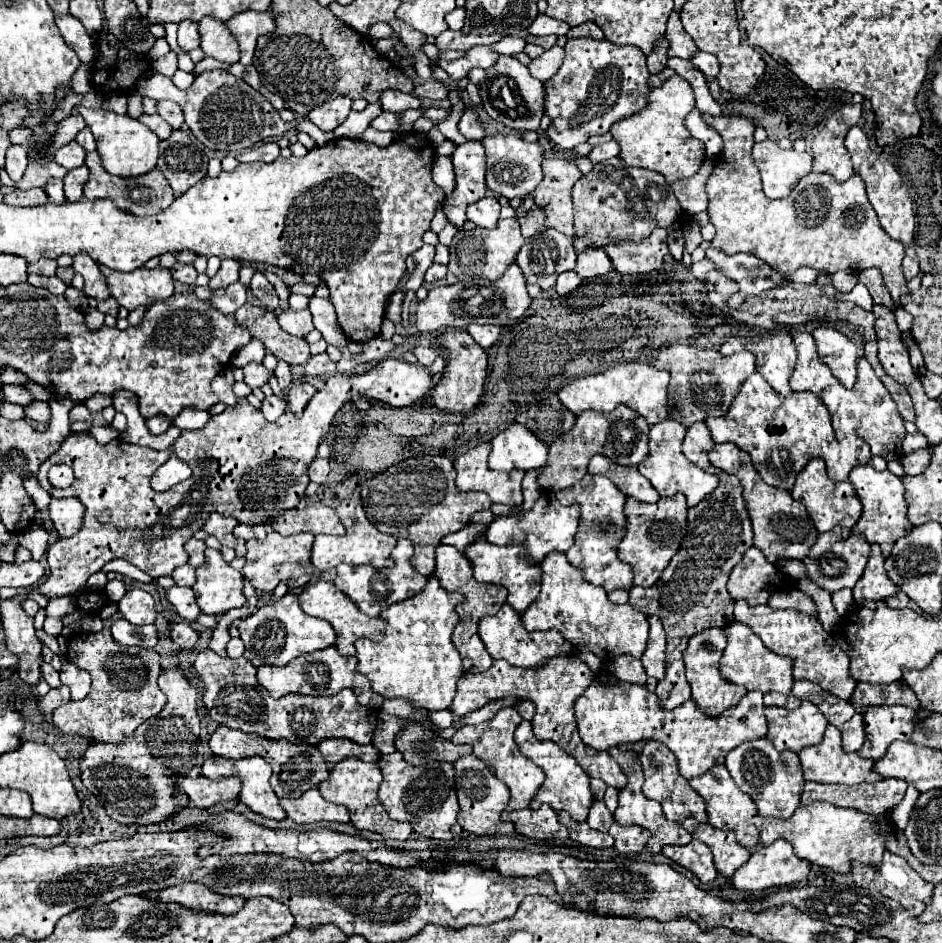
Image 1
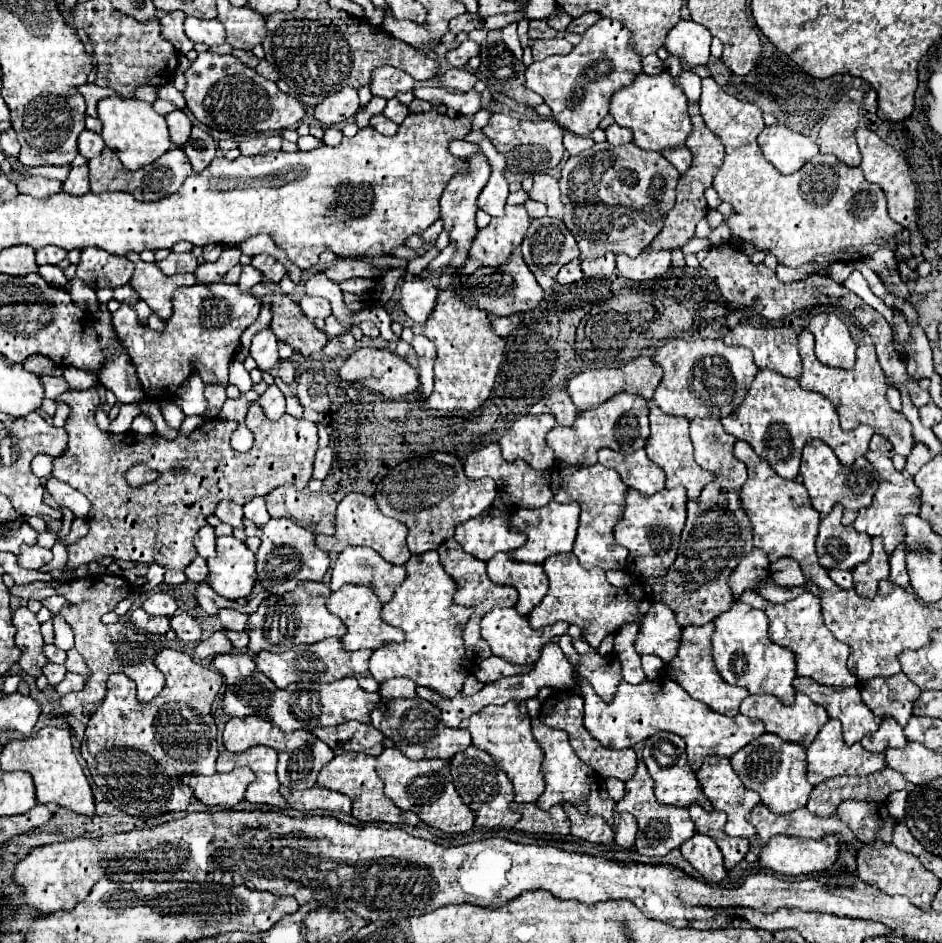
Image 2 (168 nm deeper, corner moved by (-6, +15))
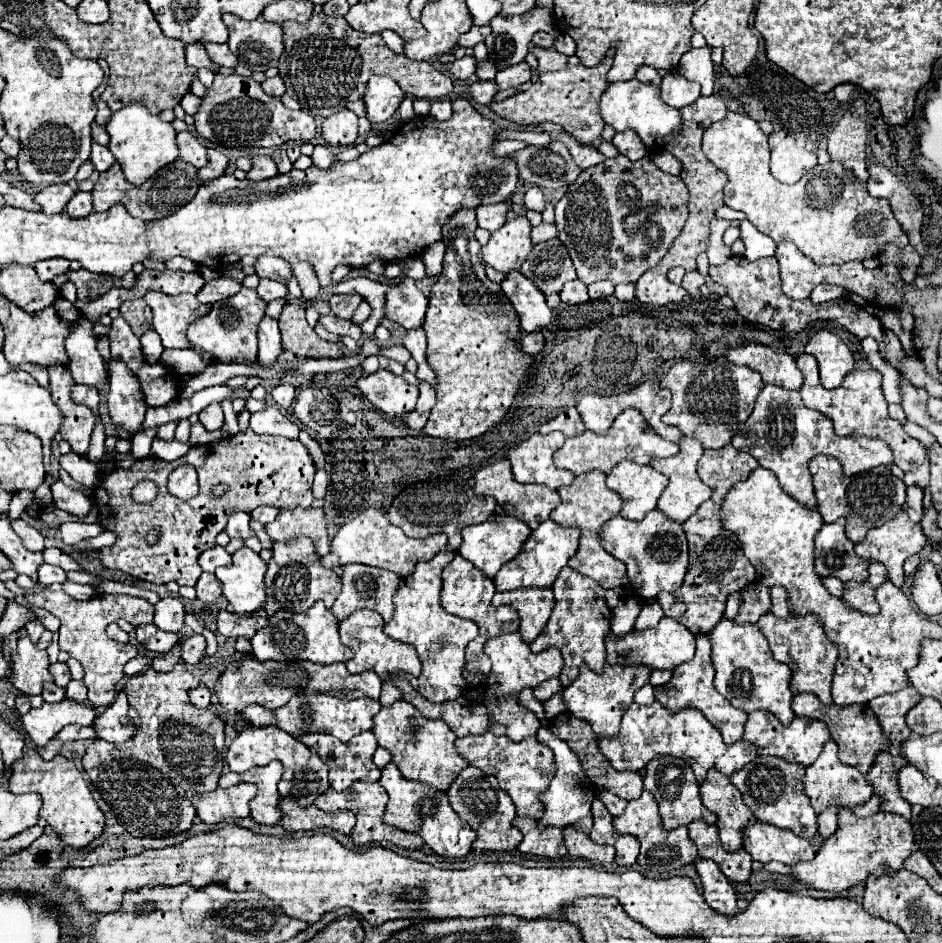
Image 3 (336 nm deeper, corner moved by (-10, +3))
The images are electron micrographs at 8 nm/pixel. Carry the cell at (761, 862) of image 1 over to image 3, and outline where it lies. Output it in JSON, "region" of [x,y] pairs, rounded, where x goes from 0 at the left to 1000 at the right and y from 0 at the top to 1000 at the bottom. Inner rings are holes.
{"region":[[[894,857],[890,861],[890,880],[870,897],[866,908],[858,914],[843,918],[843,929],[868,944],[894,946],[904,940],[917,940],[921,929],[936,929],[941,925],[953,925],[960,920],[960,912],[972,901],[968,874],[953,865],[930,861],[921,867],[911,867],[904,859]]]}

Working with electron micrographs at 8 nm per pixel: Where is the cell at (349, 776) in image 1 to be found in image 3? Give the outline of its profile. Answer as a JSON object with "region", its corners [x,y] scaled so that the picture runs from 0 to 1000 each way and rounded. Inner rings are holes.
{"region":[[[399,829],[399,831],[374,831],[374,836],[369,836],[369,840],[357,840],[357,838],[348,838],[344,840],[342,844],[335,846],[335,855],[344,861],[357,861],[357,859],[372,859],[376,865],[378,865],[378,878],[374,880],[372,889],[378,897],[389,897],[389,895],[395,895],[395,893],[416,893],[420,895],[423,899],[429,899],[429,901],[442,901],[442,899],[448,899],[450,897],[450,891],[442,884],[435,884],[435,882],[429,882],[429,880],[423,880],[423,878],[416,878],[416,876],[410,876],[406,872],[406,863],[408,863],[408,857],[410,857],[410,850],[412,850],[412,842],[408,840],[408,836]]]}

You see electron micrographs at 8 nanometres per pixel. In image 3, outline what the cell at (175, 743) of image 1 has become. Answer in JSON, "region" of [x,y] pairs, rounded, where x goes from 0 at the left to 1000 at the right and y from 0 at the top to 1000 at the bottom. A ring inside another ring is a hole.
{"region":[[[189,704],[189,708],[176,715],[161,713],[159,708],[149,717],[140,717],[134,723],[132,732],[138,749],[144,751],[149,757],[149,776],[132,789],[100,785],[87,802],[87,812],[93,819],[100,836],[106,840],[110,850],[123,863],[125,872],[134,878],[134,882],[144,889],[174,889],[202,880],[208,859],[197,846],[197,836],[229,836],[229,825],[234,825],[238,814],[238,766],[225,753],[212,753],[202,747],[200,730],[210,727],[212,721],[193,708],[195,706]]]}

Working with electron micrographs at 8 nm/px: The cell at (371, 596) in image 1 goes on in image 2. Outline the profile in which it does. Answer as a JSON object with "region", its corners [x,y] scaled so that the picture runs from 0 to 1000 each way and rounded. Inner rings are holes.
{"region":[[[365,581],[355,596],[350,626],[361,624],[363,619],[386,619],[397,626],[401,636],[410,641],[418,626],[431,613],[429,600],[410,596],[395,581]]]}

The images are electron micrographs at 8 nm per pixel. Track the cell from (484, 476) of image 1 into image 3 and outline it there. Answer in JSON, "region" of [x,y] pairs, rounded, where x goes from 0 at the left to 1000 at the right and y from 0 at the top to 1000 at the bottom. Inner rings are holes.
{"region":[[[537,486],[527,488],[524,492],[518,492],[516,496],[512,496],[505,503],[505,513],[503,513],[503,524],[505,526],[522,526],[527,530],[527,543],[533,547],[546,547],[554,554],[558,554],[565,562],[582,551],[584,543],[594,534],[594,526],[590,520],[584,520],[582,515],[575,513],[552,513],[546,509],[544,498],[541,498],[541,490]]]}

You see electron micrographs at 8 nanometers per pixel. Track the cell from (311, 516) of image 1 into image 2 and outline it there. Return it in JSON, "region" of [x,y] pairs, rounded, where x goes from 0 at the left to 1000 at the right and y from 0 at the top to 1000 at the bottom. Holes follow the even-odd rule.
{"region":[[[297,515],[282,526],[282,539],[289,549],[308,549],[333,566],[352,566],[357,562],[357,530],[346,522]]]}

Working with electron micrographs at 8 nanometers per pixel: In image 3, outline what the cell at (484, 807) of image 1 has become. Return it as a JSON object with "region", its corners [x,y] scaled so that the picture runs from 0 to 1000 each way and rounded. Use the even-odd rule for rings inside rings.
{"region":[[[503,812],[493,814],[488,819],[488,823],[482,827],[480,836],[476,838],[476,848],[478,848],[478,855],[482,857],[482,861],[490,870],[495,870],[507,884],[507,889],[501,895],[501,901],[544,903],[552,895],[554,884],[552,884],[552,880],[548,880],[544,876],[544,870],[548,867],[544,846],[535,838],[531,838],[529,827],[524,823],[518,823],[518,821],[510,819],[510,814],[503,814]]]}

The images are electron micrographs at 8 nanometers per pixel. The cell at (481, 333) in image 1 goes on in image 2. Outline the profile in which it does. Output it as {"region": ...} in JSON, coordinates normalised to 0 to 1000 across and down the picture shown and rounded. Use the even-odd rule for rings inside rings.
{"region":[[[541,333],[541,335],[535,335],[535,337],[522,337],[522,350],[533,358],[539,356],[550,344],[552,344],[550,333]]]}

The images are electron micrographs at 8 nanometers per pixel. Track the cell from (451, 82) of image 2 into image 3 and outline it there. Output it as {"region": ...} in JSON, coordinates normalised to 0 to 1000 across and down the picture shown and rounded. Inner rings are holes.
{"region":[[[507,85],[501,89],[501,104],[507,108],[507,110],[520,110],[524,106],[524,102],[529,100],[529,89],[527,85]]]}

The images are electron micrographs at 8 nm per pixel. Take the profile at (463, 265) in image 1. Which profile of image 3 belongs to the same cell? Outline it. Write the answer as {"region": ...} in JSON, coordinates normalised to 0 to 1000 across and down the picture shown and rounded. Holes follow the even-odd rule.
{"region":[[[550,229],[537,235],[531,244],[522,246],[520,257],[512,263],[514,280],[533,291],[539,291],[541,286],[552,286],[554,278],[565,265],[563,244],[565,240],[561,231]]]}

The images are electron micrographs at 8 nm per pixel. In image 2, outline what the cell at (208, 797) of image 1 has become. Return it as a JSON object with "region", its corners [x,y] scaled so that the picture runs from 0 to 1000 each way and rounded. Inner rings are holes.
{"region":[[[248,814],[240,821],[225,821],[225,823],[202,823],[202,834],[206,844],[217,850],[219,855],[234,855],[246,857],[259,846],[263,831],[270,827],[270,819],[265,814]]]}

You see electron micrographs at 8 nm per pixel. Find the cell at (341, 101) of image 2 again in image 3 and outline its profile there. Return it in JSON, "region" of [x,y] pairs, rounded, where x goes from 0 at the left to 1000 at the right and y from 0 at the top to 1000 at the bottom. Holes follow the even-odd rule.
{"region":[[[361,117],[348,123],[342,131],[342,146],[350,155],[372,155],[380,146],[380,123],[372,117]]]}

